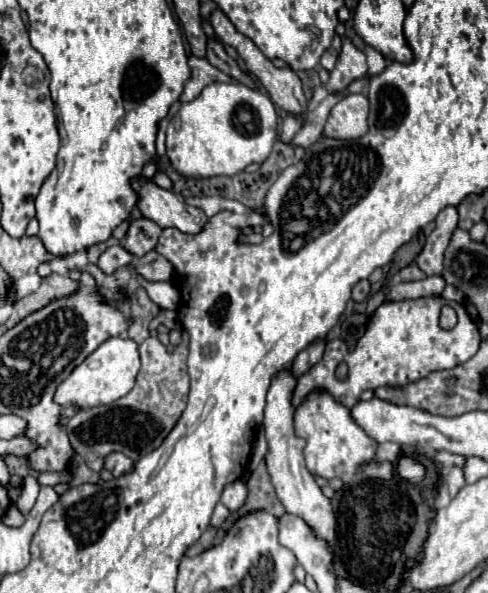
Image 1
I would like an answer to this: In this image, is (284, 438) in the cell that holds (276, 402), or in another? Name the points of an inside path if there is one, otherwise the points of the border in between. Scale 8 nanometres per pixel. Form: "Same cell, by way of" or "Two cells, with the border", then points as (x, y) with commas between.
Same cell, by way of (283, 420)

